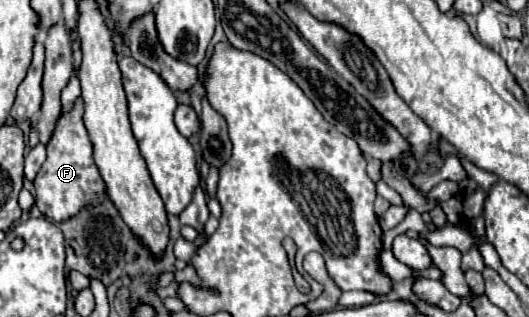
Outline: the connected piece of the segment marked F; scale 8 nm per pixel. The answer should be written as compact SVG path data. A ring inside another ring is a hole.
M76 99L74 109L70 113L60 115L56 129L46 145L48 157L46 157L40 173L34 179L36 205L42 211L42 215L50 217L54 223L60 223L60 221L76 215L76 211L80 211L80 207L98 203L104 193L104 181L92 159L92 143L88 139L88 131L84 127L84 123L82 123L82 115L84 115L82 99Z

